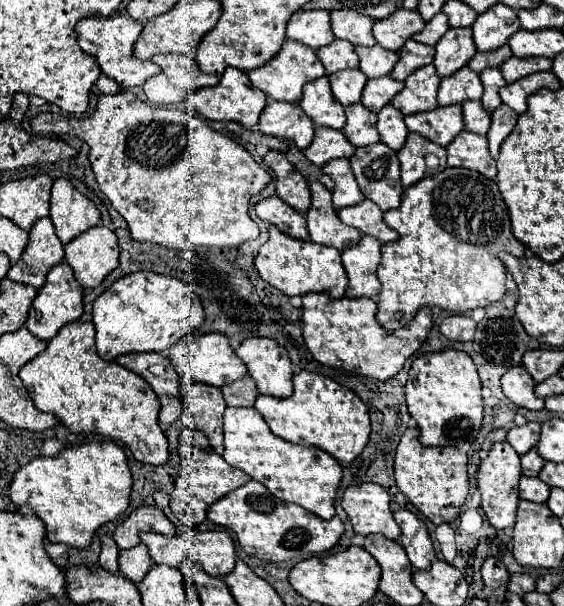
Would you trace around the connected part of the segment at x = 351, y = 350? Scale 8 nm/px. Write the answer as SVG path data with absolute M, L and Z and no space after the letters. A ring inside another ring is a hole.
M327 293L303 295L303 339L311 355L329 367L355 371L365 377L391 379L403 369L403 363L425 343L431 329L431 307L417 311L407 327L393 333L383 329L375 319L375 301L367 297L329 299Z

